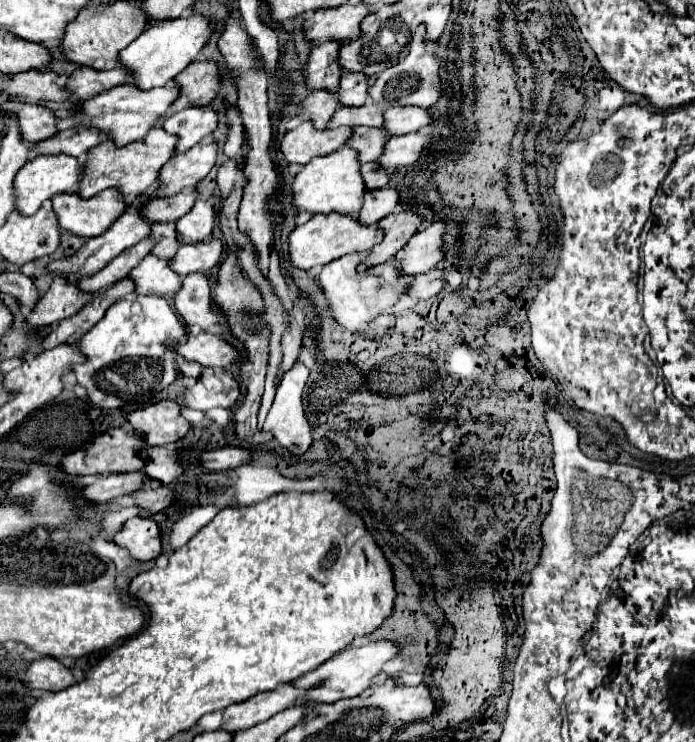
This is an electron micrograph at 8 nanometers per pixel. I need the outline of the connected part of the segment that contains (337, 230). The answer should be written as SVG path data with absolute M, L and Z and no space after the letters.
M316 214L306 224L296 226L288 236L288 256L290 264L298 270L310 270L316 266L324 266L344 254L362 254L372 246L380 244L382 236L376 226L360 226L356 216L324 216Z

